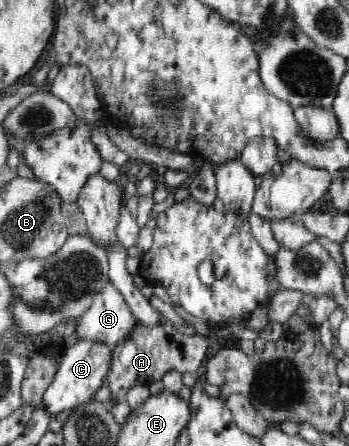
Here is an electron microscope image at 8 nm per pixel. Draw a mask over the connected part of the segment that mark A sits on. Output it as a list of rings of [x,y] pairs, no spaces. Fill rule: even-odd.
[[[162,314],[152,326],[136,322],[124,342],[116,344],[112,349],[113,365],[107,375],[113,403],[126,400],[128,390],[136,385],[148,387],[152,382],[162,380],[164,374],[170,370],[177,370],[180,374],[184,371],[196,372],[202,368],[208,346],[210,337],[182,333],[170,320],[162,317]]]

